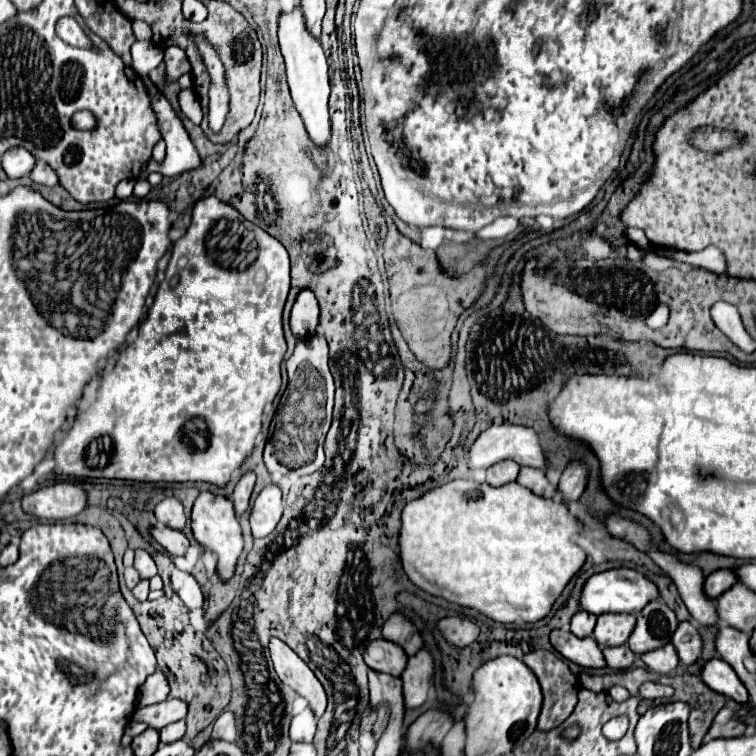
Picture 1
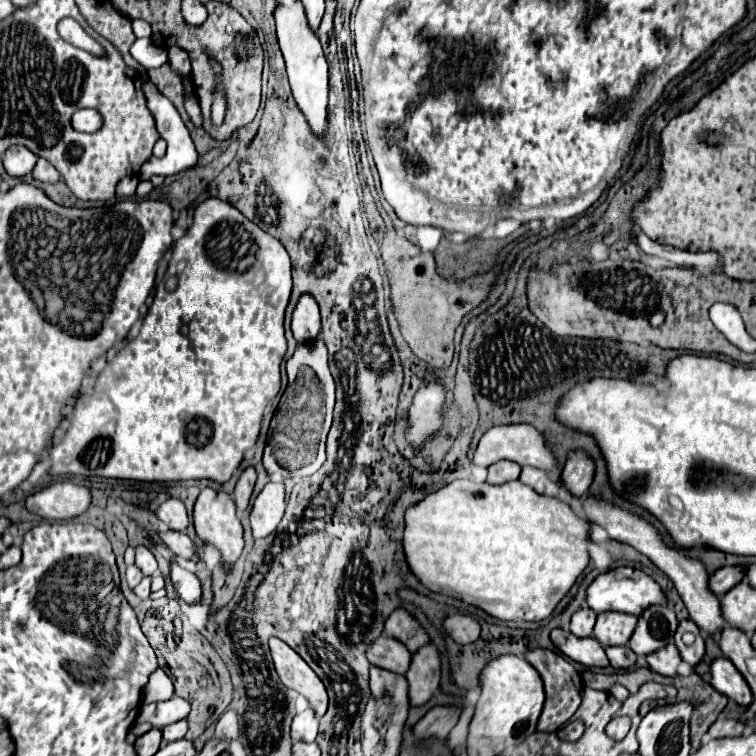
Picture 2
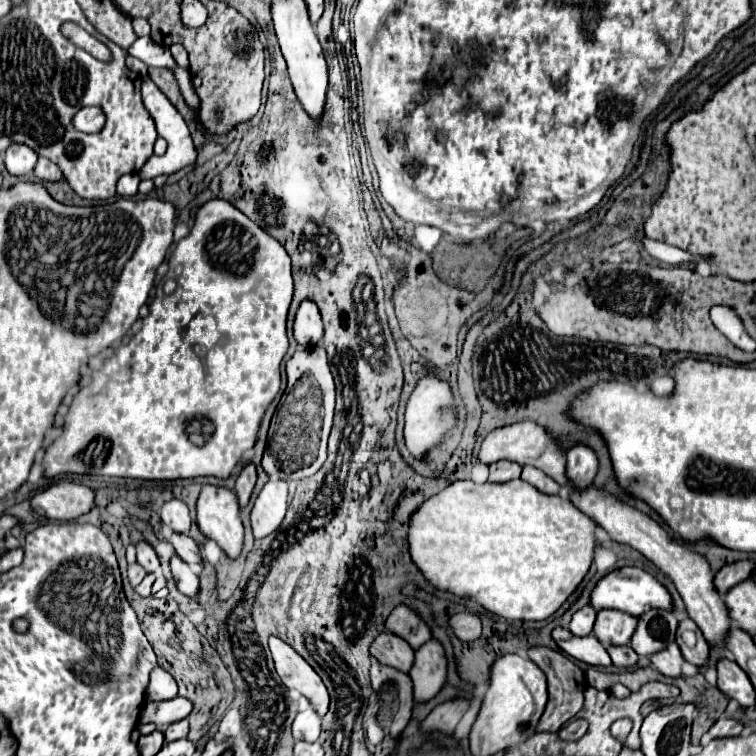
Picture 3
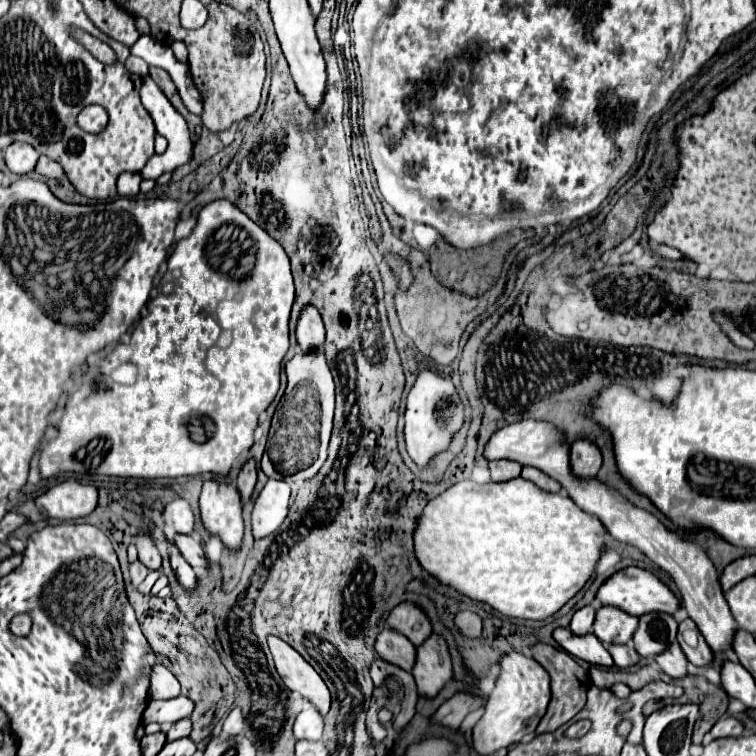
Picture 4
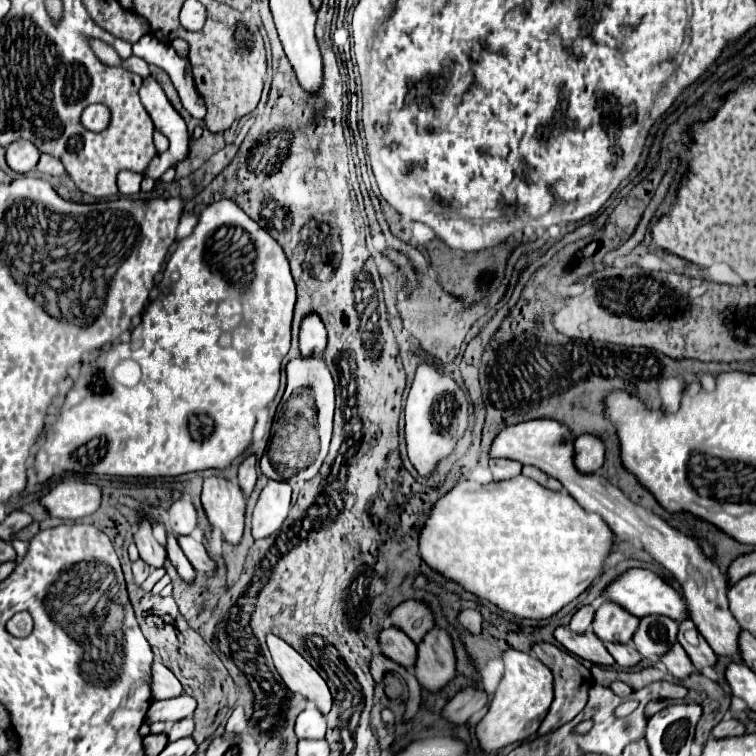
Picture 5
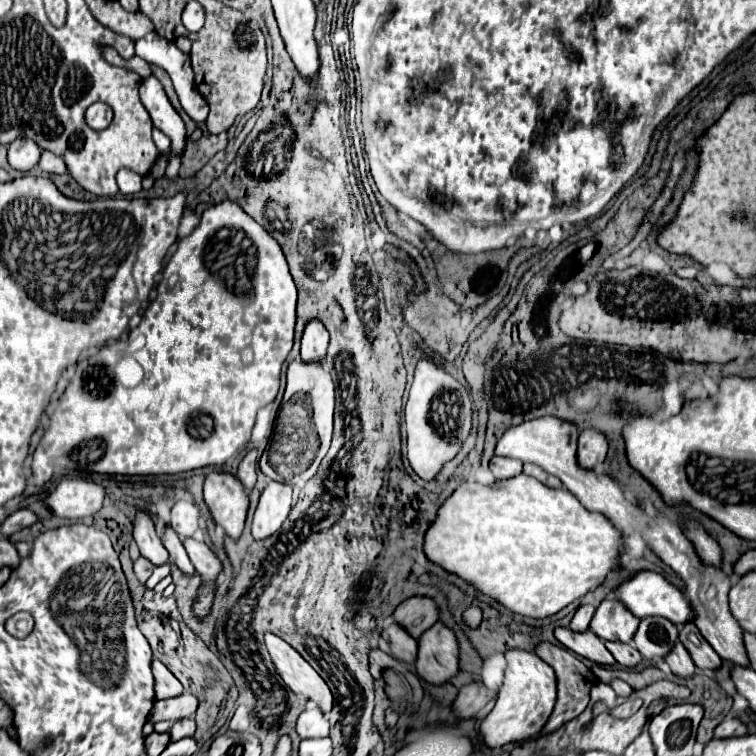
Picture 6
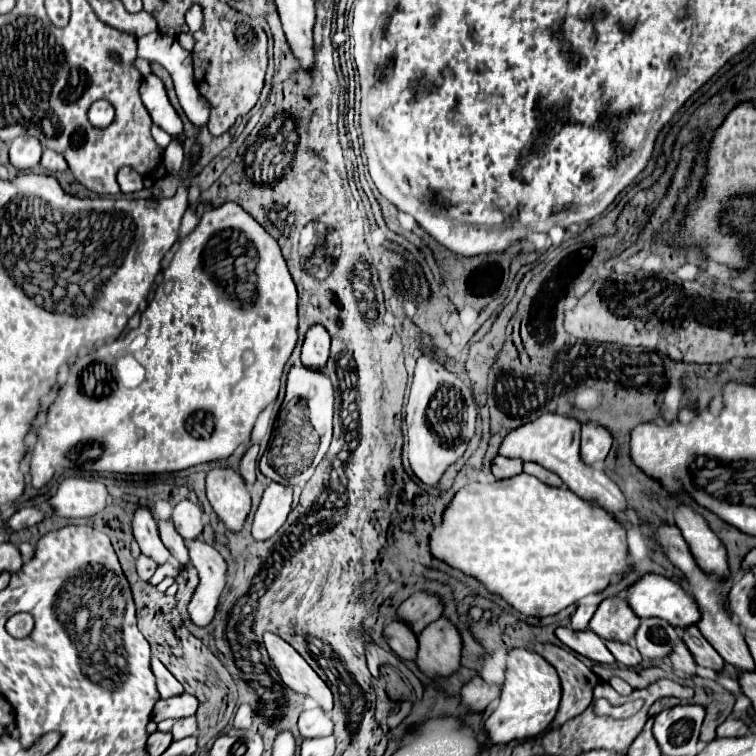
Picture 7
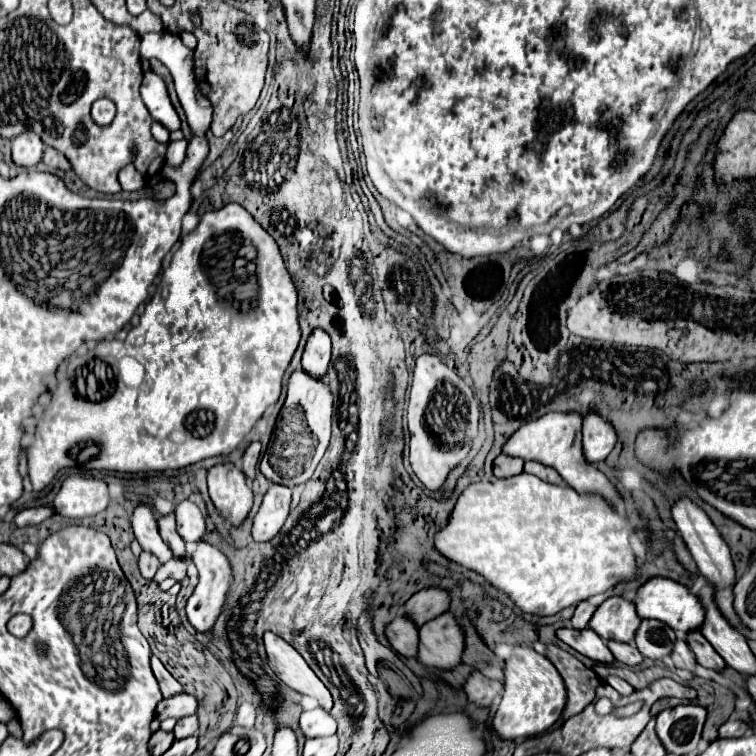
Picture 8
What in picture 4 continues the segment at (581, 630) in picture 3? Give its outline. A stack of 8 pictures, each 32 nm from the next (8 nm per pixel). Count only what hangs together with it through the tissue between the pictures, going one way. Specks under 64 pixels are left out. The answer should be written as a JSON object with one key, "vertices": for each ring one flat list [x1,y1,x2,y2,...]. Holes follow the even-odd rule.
{"vertices":[[584,606,584,608,576,610,574,616,572,616,572,622,570,622,570,630,578,636,588,634,592,624,594,624,594,614,596,614,594,606]]}

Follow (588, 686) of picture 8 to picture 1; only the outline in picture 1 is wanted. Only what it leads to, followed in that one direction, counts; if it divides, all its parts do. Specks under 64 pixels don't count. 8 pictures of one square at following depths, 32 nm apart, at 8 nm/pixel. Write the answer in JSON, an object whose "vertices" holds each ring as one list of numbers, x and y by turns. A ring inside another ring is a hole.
{"vertices":[[534,650,528,652,524,656,524,662,534,670,534,674,540,680,542,686,542,694,544,694,544,704,542,704,542,712,538,718,538,730,554,730,558,728,576,708,578,704,578,690,580,690,580,682,578,676,570,670,570,666,566,664,566,660,560,654,548,652,548,650]]}

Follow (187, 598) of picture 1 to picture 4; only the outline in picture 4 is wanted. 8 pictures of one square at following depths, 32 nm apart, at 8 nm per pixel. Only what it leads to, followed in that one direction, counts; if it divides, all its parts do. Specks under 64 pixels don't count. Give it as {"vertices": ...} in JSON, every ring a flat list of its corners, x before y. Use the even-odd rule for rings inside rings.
{"vertices":[[170,540,170,546,172,546,172,550,170,550,170,564,172,564,172,568,174,568,180,584,186,590,192,590,196,586,196,574,194,574,192,566,184,560,184,556,180,556,180,550,172,544,172,540]]}

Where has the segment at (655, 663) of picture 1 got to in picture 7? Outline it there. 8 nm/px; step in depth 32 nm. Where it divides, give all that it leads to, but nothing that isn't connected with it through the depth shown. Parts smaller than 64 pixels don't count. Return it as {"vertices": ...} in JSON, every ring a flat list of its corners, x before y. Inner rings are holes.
{"vertices":[[680,640,680,642,676,644,676,648,672,650,670,662,672,662,672,668,674,668,674,670,682,670,682,672,686,672,686,674,690,674,690,676,692,676,694,670,696,670,696,662,694,662,690,650,686,648,686,644,684,644,682,640]]}

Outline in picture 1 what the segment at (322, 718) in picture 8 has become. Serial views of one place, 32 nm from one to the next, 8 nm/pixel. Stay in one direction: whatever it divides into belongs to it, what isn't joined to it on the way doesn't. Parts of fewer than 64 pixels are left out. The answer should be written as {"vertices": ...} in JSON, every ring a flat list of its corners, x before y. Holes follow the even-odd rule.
{"vertices":[[306,708,298,716,294,716,292,724,290,724,292,742,312,742,314,734,316,734,316,722,318,720,310,708]]}

